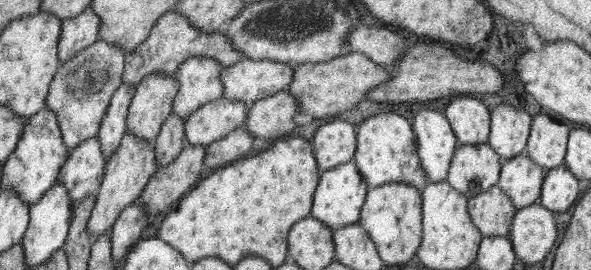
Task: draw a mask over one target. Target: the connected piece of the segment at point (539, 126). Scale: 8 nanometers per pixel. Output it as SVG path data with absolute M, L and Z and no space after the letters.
M536 115L531 123L531 130L524 153L532 162L545 171L558 168L565 163L569 129L558 122L552 115Z

